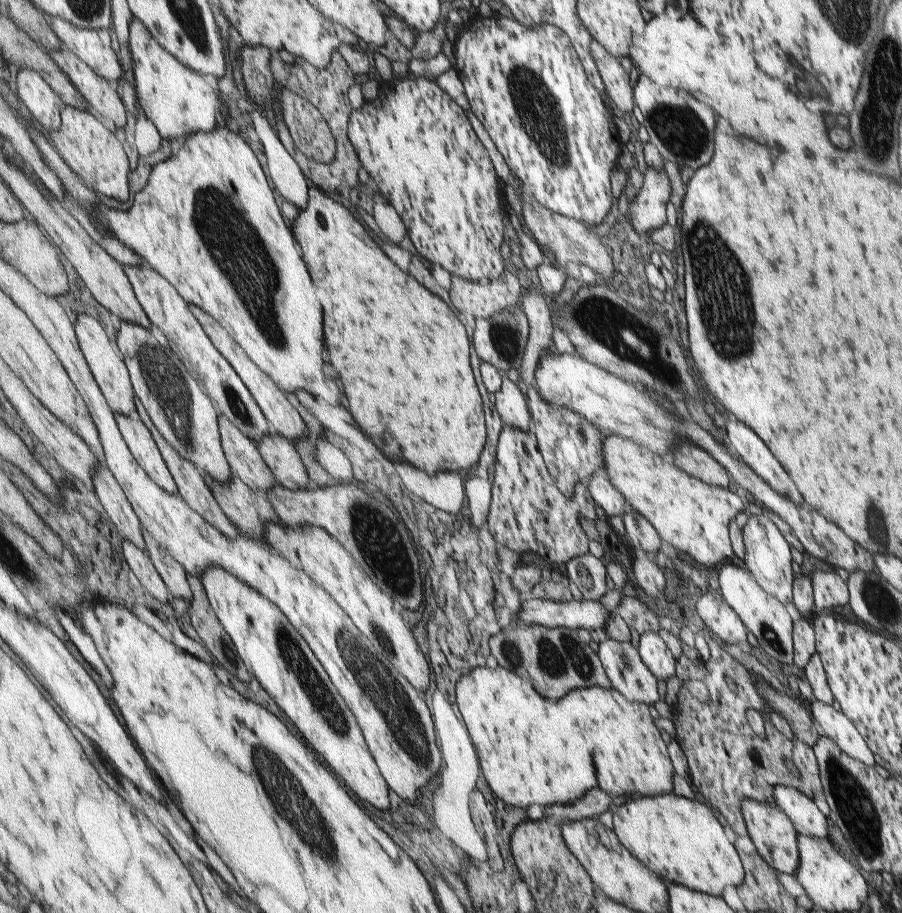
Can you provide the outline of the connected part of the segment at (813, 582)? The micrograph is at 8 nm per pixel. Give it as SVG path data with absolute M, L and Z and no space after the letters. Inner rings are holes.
M813 571L809 577L815 614L828 613L835 606L848 604L846 583L837 574Z

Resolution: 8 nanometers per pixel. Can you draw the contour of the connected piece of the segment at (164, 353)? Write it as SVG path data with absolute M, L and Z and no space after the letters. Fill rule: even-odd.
M121 321L117 343L130 369L137 400L145 405L159 432L204 475L222 483L231 479L233 472L222 445L219 410L185 362L171 346L163 346L147 328L137 323Z

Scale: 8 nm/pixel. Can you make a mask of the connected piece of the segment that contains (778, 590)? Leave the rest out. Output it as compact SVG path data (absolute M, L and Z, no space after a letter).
M762 513L747 514L747 522L742 528L744 544L744 564L755 583L768 595L774 597L781 604L789 604L793 600L794 576L791 571L791 554L789 545L775 528L775 525Z

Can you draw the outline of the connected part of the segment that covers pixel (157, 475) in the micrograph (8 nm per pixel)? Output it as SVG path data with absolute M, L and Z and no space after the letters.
M119 413L117 419L123 438L130 445L131 452L137 457L139 464L146 469L147 474L167 492L174 495L179 493L178 484L155 442L151 429L147 428L141 418L134 419Z

